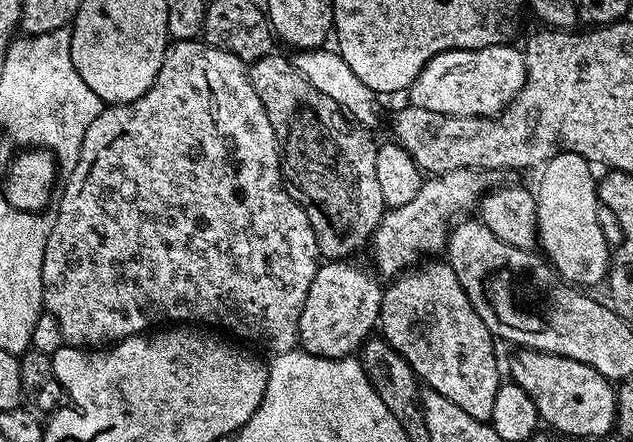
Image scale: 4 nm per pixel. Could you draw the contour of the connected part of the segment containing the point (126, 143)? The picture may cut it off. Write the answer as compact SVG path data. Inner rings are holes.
M196 39L176 43L165 52L156 82L144 94L146 101L142 105L129 101L101 108L94 123L90 123L90 127L84 132L80 159L71 166L72 174L64 185L64 194L56 209L56 222L51 222L44 242L44 309L58 323L61 338L66 339L72 347L119 343L128 337L143 335L153 327L165 323L203 323L217 330L232 329L233 338L257 341L262 348L269 349L269 354L272 355L293 352L298 345L298 319L302 315L310 283L318 268L316 256L321 256L322 251L316 246L316 236L306 211L286 188L280 172L280 149L276 146L274 127L262 99L248 81L245 62L239 61L225 49L216 49ZM204 87L220 89L220 93L214 95L214 99L220 97L220 105L218 101L208 101Z

